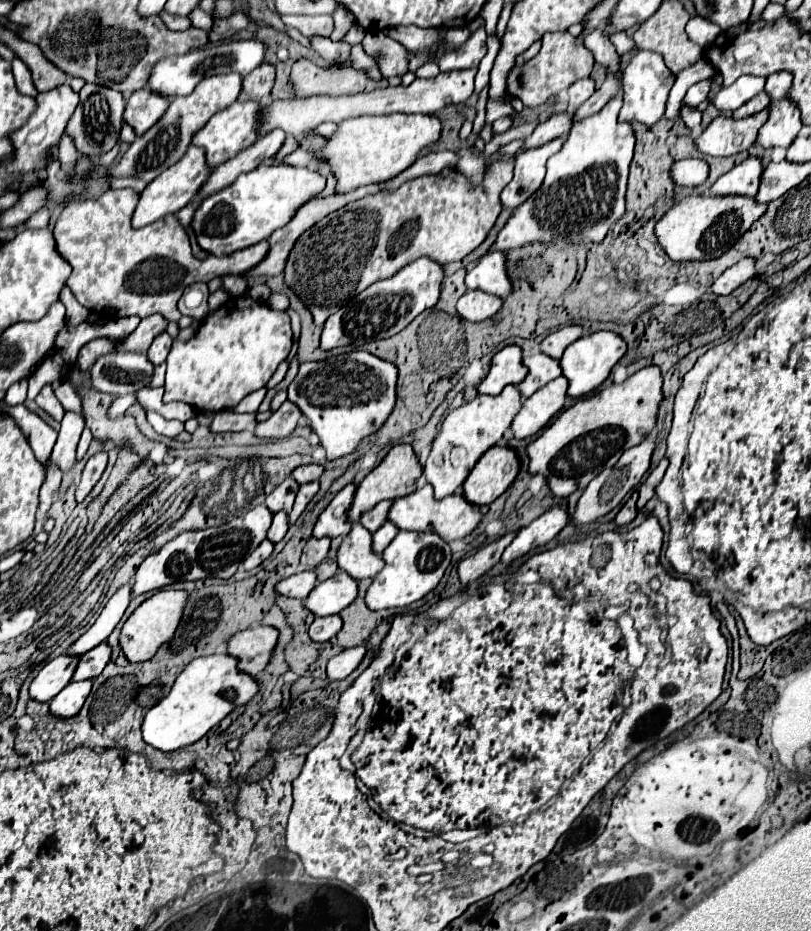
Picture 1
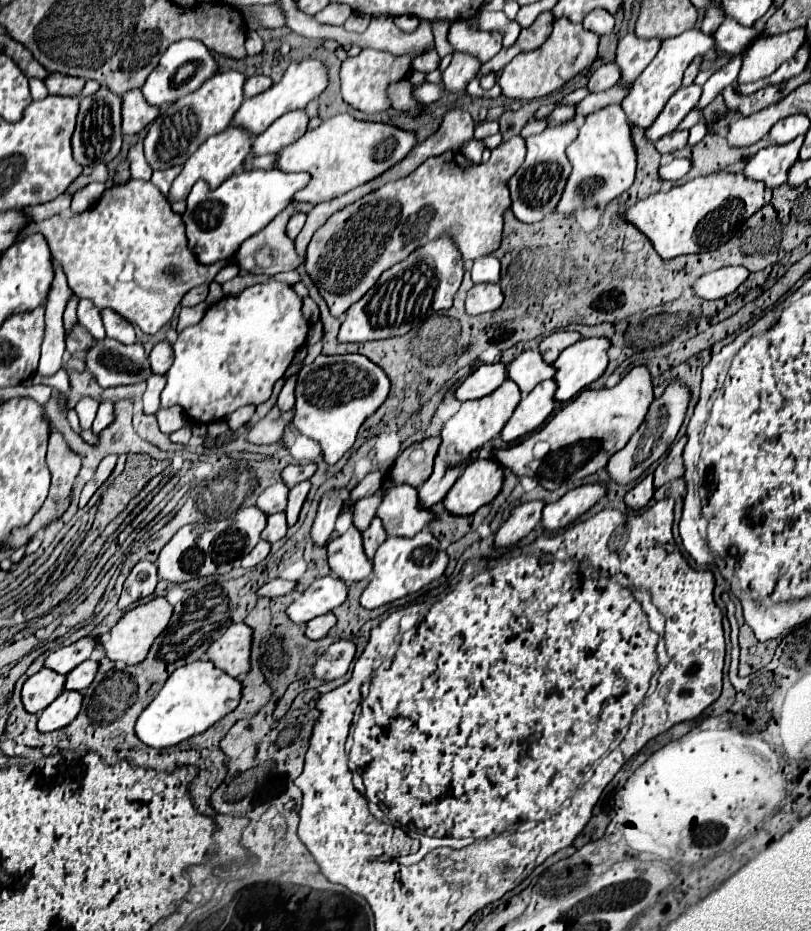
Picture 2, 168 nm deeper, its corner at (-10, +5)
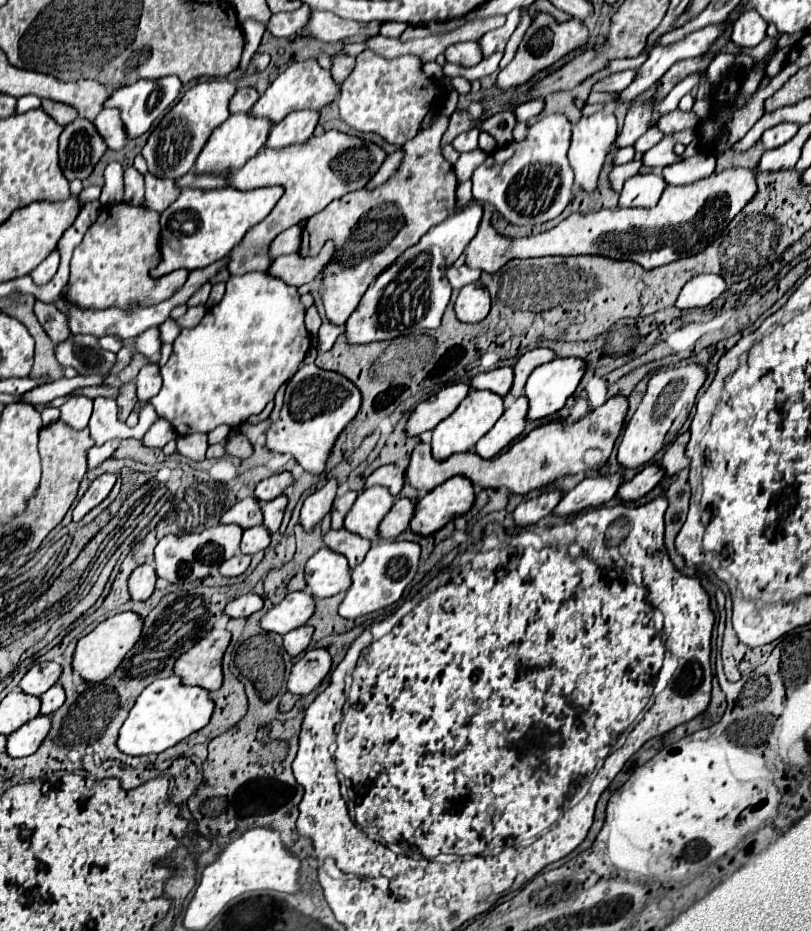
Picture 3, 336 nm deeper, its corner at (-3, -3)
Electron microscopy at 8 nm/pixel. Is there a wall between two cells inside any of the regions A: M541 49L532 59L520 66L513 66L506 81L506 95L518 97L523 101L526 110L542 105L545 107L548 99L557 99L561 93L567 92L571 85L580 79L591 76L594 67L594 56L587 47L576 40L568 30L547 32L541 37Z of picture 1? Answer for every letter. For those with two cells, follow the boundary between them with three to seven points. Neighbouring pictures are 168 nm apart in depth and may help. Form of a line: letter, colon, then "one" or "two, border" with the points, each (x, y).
A: one

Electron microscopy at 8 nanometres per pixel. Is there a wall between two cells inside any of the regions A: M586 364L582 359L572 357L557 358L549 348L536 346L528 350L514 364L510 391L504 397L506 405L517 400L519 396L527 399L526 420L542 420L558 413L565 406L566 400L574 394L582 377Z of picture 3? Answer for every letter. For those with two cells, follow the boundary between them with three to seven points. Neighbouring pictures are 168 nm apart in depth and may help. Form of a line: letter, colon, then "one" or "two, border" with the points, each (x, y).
A: two, border (556, 358), (554, 357), (545, 363), (541, 363), (527, 376), (522, 387), (523, 394)

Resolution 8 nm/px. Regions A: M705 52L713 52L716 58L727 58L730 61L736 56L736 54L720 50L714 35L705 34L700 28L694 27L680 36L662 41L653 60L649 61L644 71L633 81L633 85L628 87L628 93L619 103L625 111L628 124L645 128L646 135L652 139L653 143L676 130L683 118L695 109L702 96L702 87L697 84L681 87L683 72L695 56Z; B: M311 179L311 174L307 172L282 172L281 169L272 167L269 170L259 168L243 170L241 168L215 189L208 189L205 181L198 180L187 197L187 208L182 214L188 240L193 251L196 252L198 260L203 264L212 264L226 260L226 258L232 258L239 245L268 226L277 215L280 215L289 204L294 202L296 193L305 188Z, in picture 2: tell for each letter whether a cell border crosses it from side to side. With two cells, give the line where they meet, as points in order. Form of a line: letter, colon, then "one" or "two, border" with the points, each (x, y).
A: two, border (681, 87), (664, 104), (652, 124), (646, 129)
B: one

